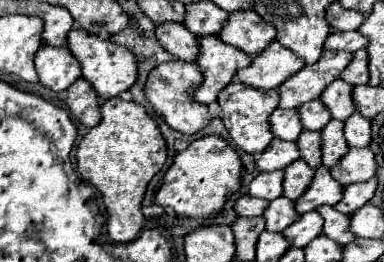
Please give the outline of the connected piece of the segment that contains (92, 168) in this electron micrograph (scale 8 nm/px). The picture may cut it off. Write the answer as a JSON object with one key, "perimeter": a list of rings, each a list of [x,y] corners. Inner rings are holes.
{"perimeter":[[[110,98],[100,106],[102,122],[84,136],[78,146],[78,172],[90,184],[94,184],[102,196],[106,210],[110,214],[108,234],[114,242],[132,242],[144,230],[142,200],[146,186],[154,174],[162,170],[168,158],[168,148],[156,120],[146,112],[144,106],[136,102],[124,102],[120,98]]]}

